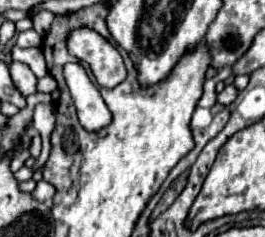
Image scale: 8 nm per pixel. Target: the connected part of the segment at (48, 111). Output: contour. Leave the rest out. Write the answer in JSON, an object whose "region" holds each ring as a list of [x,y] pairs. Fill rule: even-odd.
{"region":[[[40,103],[34,110],[34,122],[32,126],[40,132],[42,136],[42,154],[40,158],[34,162],[32,170],[38,170],[42,168],[42,164],[48,160],[48,154],[50,154],[50,134],[54,130],[56,125],[56,115],[52,104]]]}

